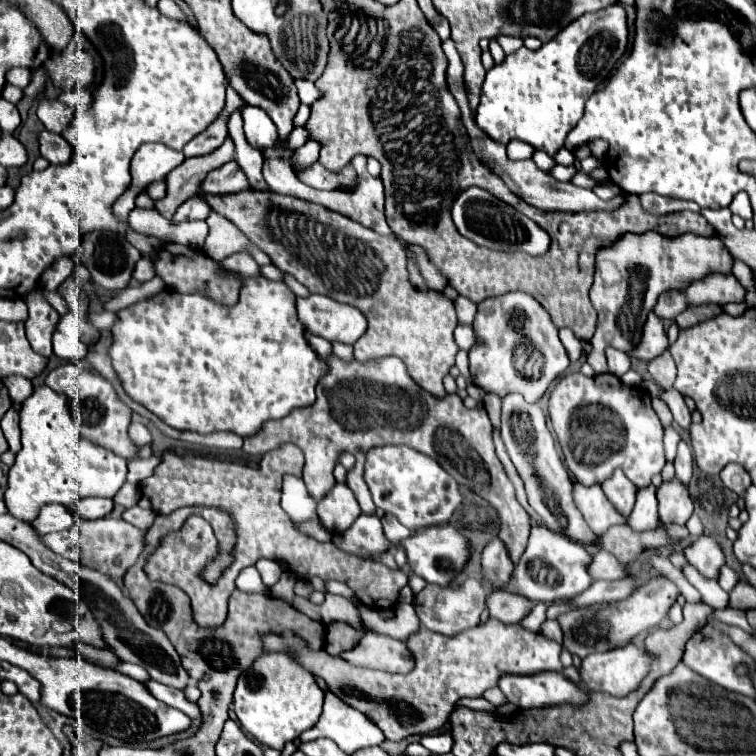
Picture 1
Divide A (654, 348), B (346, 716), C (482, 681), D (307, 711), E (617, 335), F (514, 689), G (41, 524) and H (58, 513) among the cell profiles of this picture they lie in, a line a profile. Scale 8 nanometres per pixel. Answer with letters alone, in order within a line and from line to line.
A
B
C
D
E
F
G H

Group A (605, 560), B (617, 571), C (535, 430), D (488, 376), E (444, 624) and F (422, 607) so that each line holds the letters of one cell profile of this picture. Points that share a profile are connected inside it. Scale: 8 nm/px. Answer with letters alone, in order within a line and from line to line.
A B
C
D
E F

